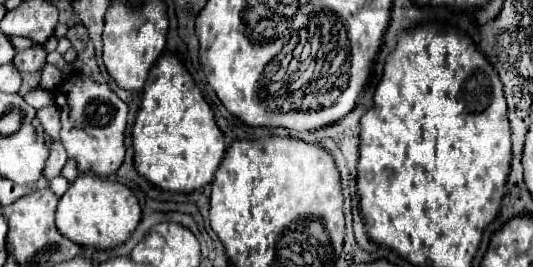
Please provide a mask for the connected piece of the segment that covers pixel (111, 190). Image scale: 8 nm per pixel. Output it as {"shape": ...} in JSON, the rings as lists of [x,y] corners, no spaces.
{"shape":[[[92,170],[80,172],[76,180],[70,182],[56,210],[56,226],[66,238],[80,246],[94,246],[102,250],[116,248],[126,238],[130,238],[130,232],[138,226],[138,220],[140,204],[132,190],[126,184],[102,178]]]}

